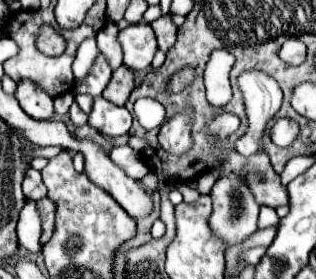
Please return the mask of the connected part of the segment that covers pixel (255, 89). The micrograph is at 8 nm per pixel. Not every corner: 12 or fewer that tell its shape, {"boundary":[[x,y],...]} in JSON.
{"boundary":[[260,71],[242,73],[238,85],[250,127],[238,137],[242,155],[260,151],[266,123],[280,109],[282,91]]}

